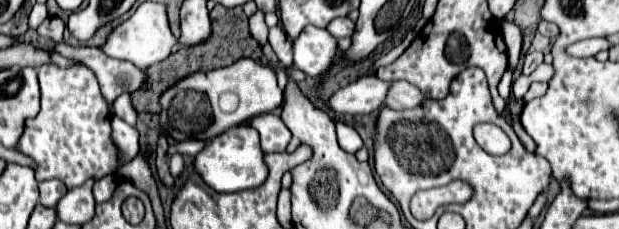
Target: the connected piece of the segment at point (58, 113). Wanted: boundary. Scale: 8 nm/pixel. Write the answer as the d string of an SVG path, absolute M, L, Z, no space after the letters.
M76 63L76 67L52 67L38 69L42 107L32 119L26 119L24 133L16 145L16 151L36 161L36 181L60 179L68 189L82 185L88 179L102 179L116 175L122 167L120 149L112 141L110 107L104 103L94 71Z

